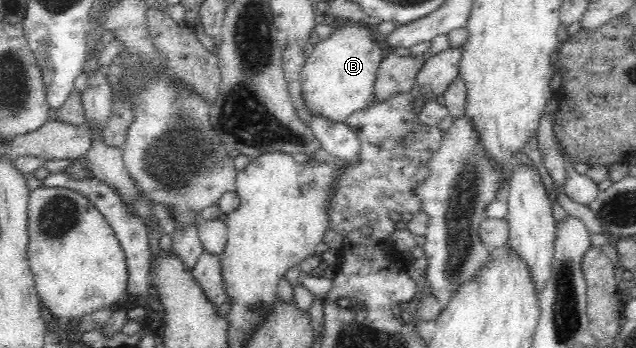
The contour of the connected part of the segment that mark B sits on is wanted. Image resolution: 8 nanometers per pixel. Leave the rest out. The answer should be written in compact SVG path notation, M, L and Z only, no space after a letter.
M344 23L331 37L313 45L301 75L304 105L311 117L345 122L355 112L373 105L376 76L387 52L379 36L366 24Z

